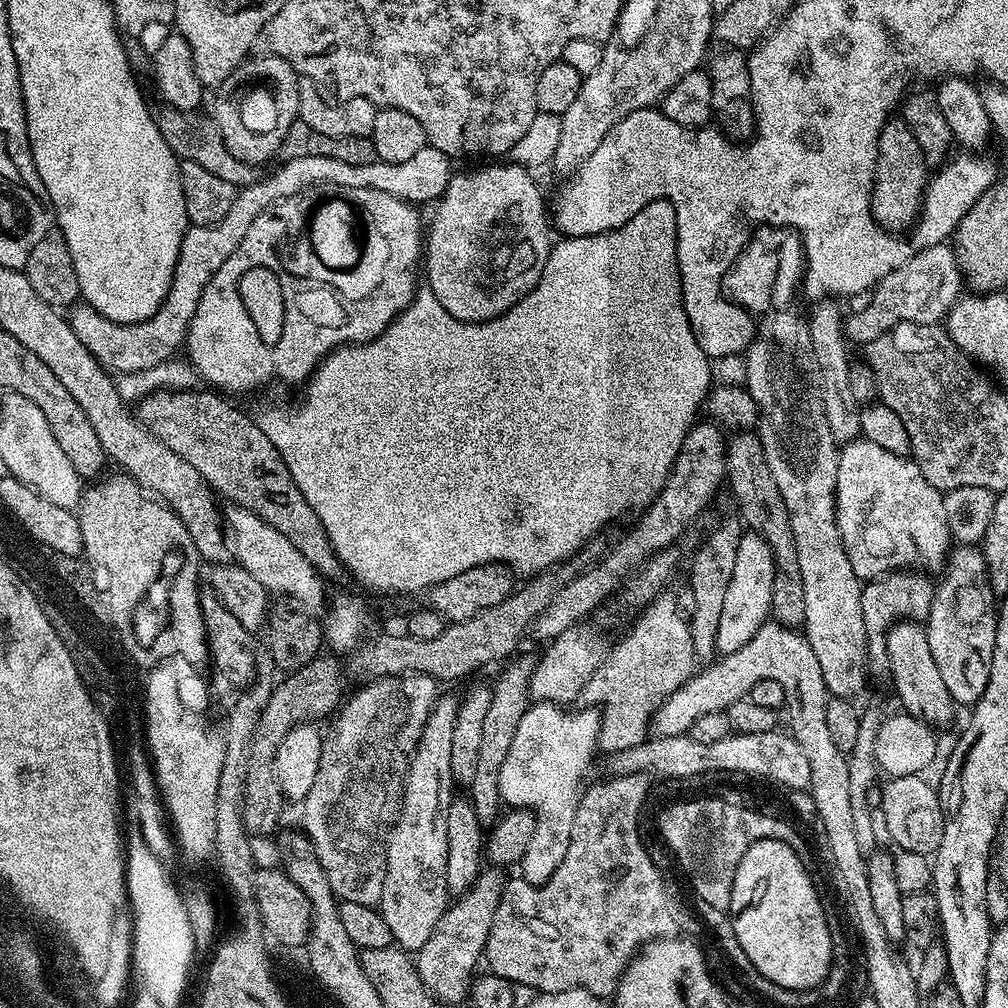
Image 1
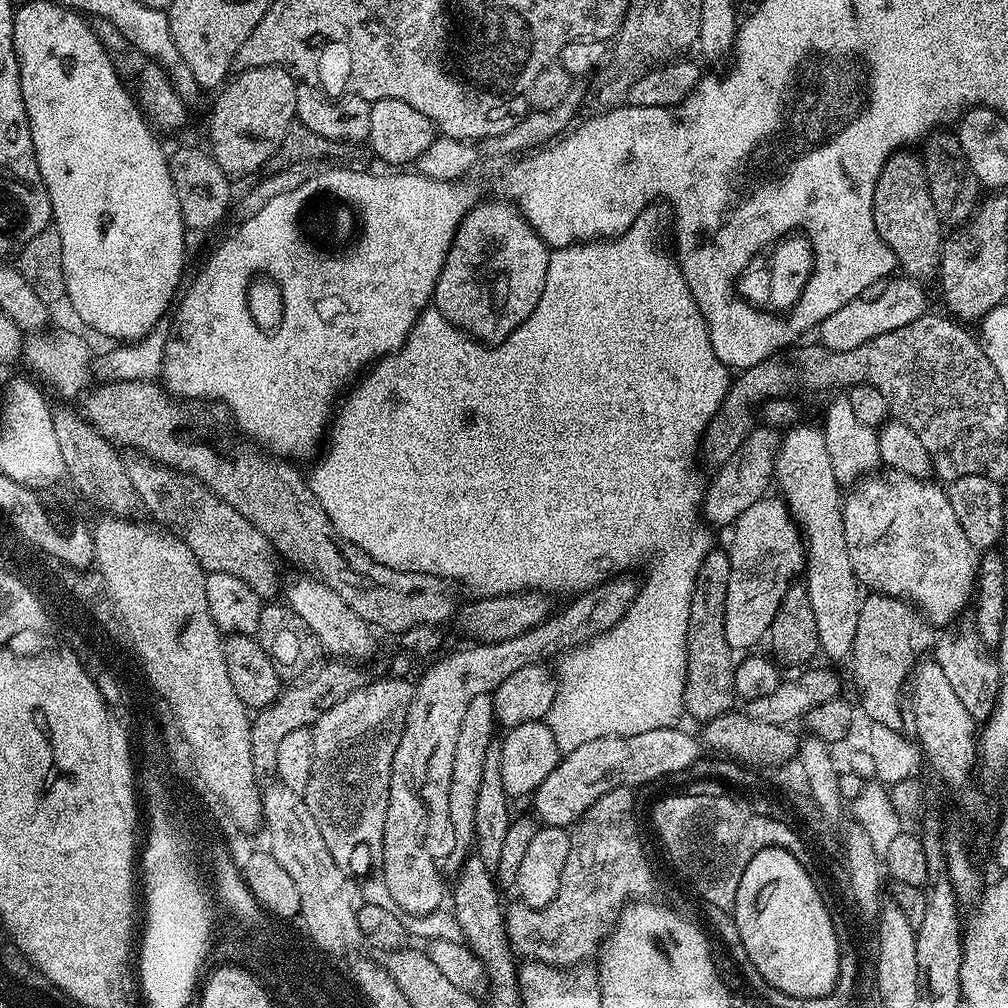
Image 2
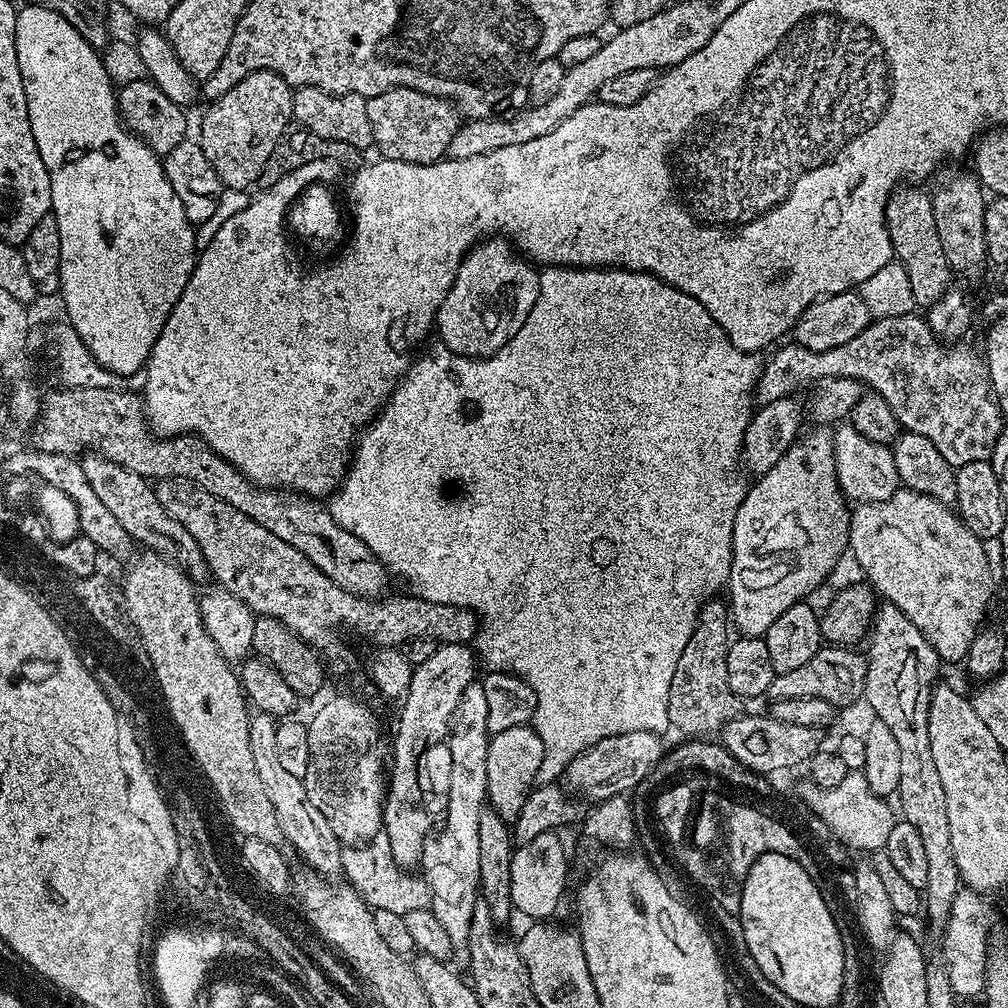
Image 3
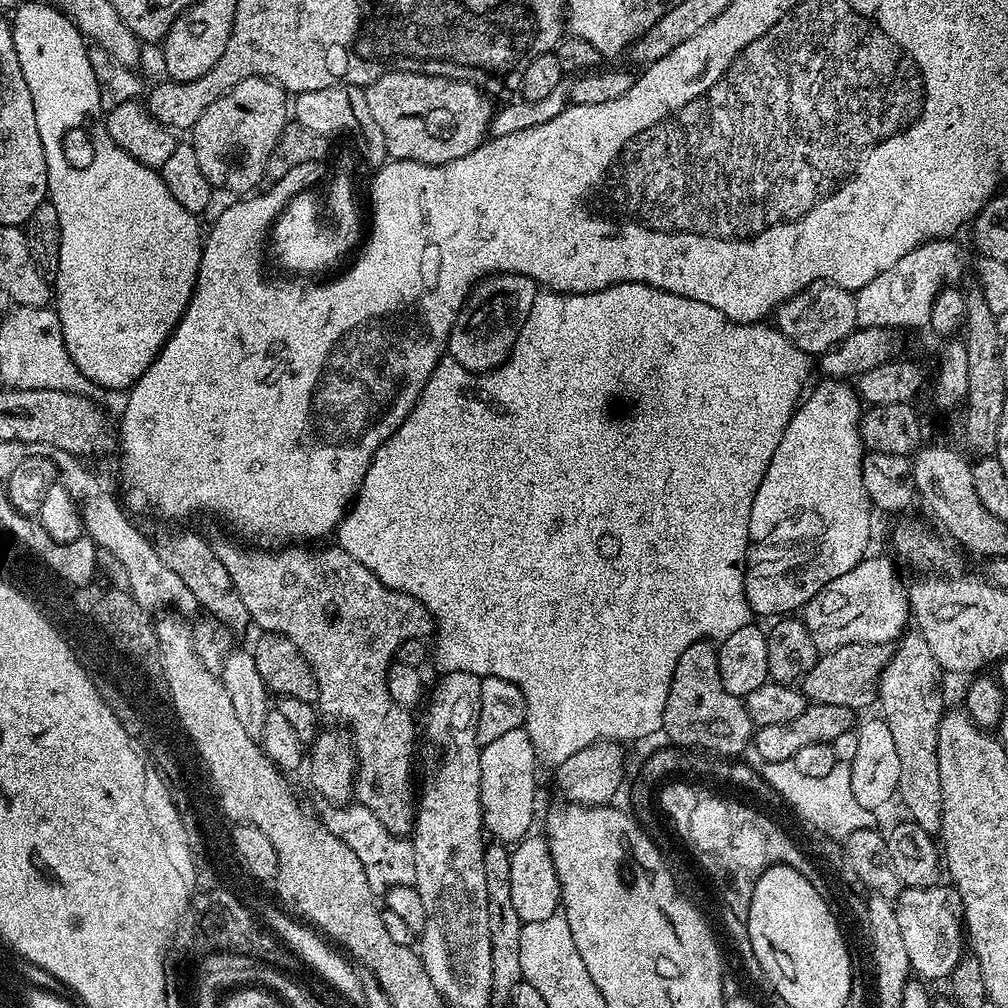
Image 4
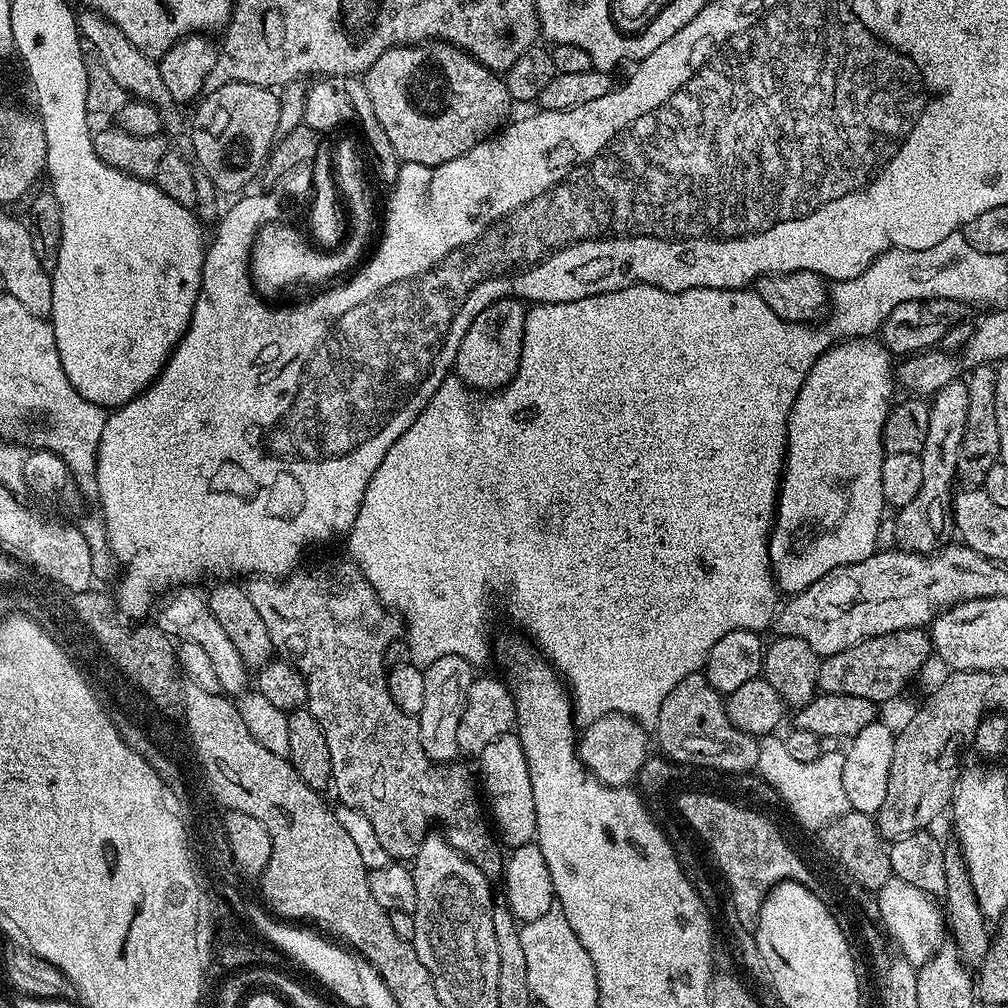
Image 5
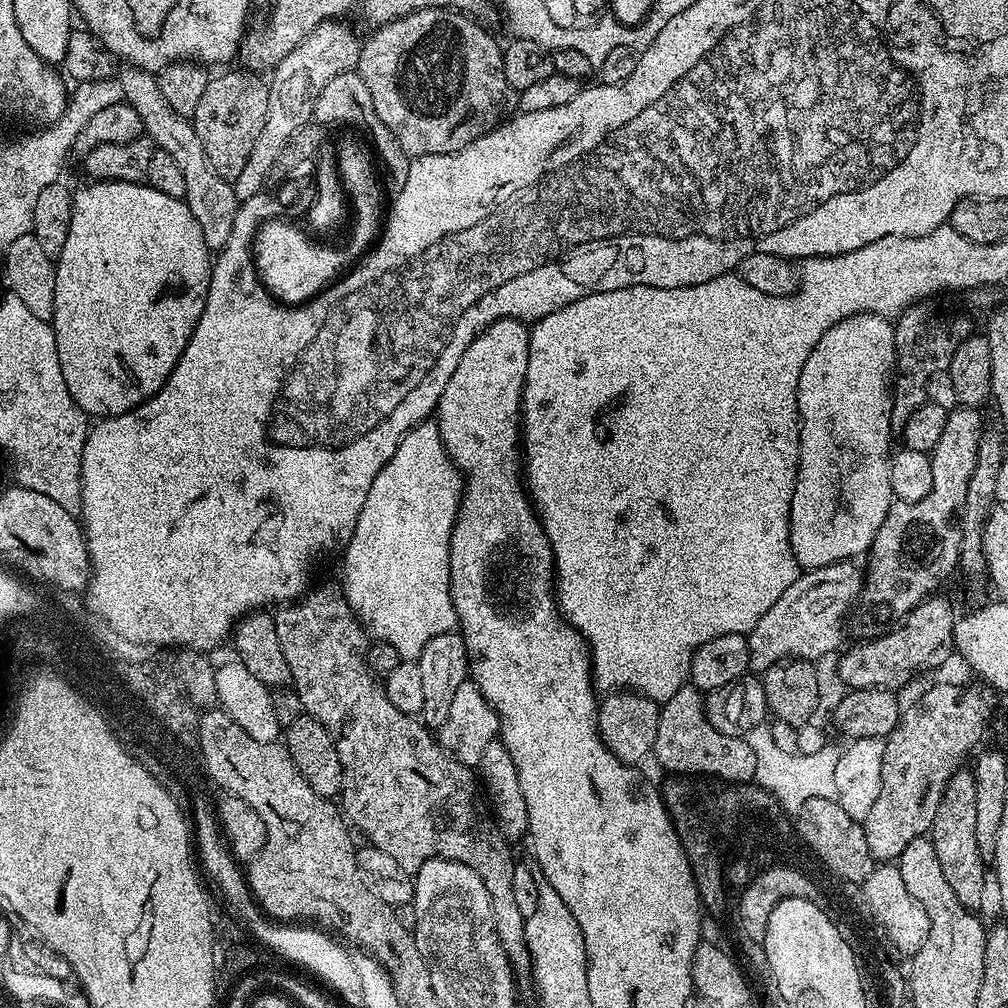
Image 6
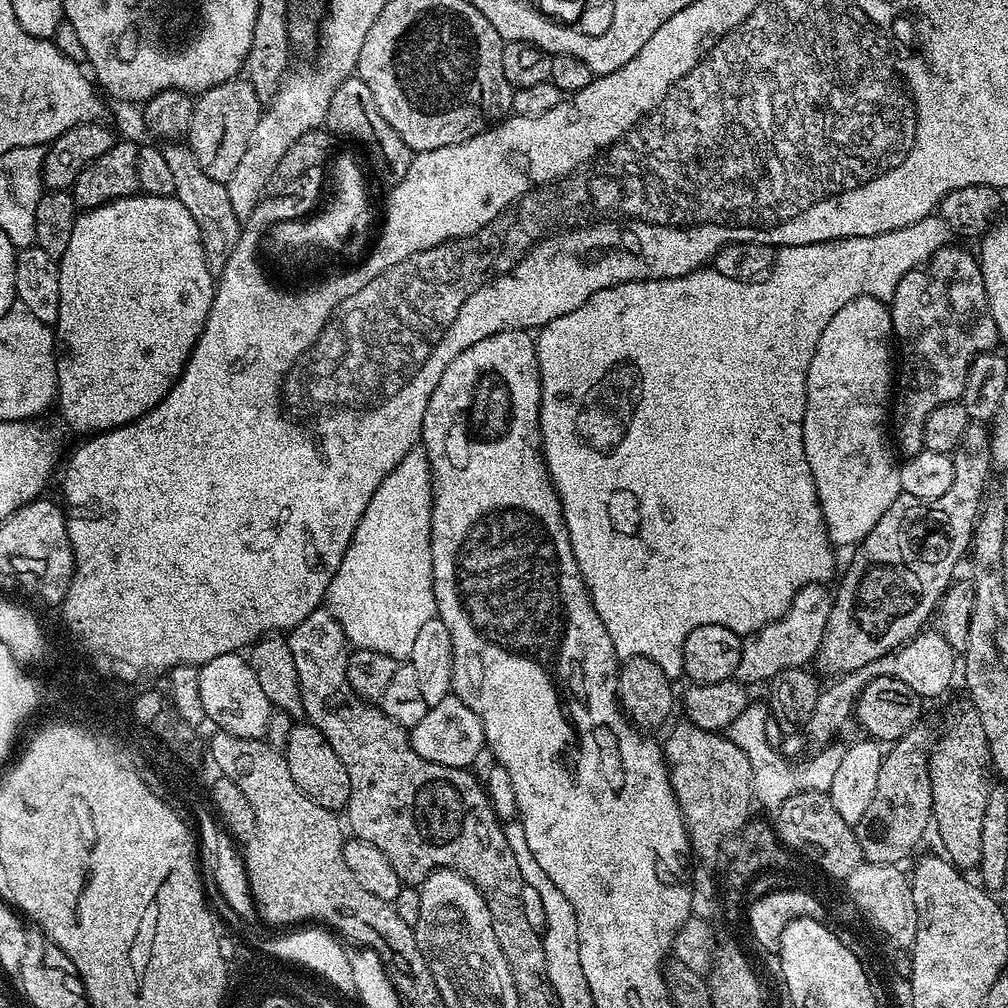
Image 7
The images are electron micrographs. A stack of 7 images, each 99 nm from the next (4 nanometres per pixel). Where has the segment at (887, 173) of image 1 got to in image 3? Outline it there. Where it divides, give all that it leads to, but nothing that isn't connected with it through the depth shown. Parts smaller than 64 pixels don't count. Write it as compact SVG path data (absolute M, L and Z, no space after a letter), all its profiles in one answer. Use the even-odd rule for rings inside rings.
M901 186L892 193L886 206L886 226L895 259L910 278L910 288L917 305L930 306L941 300L953 287L954 273L946 262L946 254L938 238L938 222L934 222L932 197L920 188L923 187Z

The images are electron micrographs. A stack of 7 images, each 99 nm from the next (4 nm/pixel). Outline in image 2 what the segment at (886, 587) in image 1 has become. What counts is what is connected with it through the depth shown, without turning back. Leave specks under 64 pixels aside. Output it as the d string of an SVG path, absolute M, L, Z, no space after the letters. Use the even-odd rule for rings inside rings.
M868 594L861 599L850 665L856 692L864 699L864 712L871 723L890 726L895 732L915 733L914 714L906 689L918 661L933 651L932 632L933 625L907 600L879 594Z

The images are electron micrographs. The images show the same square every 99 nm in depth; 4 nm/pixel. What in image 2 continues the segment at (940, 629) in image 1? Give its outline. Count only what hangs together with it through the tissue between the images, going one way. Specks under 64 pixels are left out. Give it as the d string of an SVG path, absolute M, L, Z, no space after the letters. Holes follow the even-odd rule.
M975 627L948 632L941 640L939 637L934 644L934 659L938 666L942 666L954 695L961 700L962 706L966 706L973 720L987 720L996 705L996 695L1000 693L1000 661L984 647Z

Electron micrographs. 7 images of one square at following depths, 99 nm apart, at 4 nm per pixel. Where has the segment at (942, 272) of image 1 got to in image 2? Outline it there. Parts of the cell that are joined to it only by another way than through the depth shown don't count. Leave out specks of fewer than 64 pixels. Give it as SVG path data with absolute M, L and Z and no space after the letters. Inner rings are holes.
M911 278L899 279L888 282L893 284L886 285L884 293L874 297L873 300L857 298L846 302L846 306L838 306L834 314L827 316L818 326L819 343L832 352L854 350L854 346L862 346L862 342L868 342L870 338L876 338L878 334L896 330L898 326L906 326L925 315L929 311L928 296L924 293L925 285Z

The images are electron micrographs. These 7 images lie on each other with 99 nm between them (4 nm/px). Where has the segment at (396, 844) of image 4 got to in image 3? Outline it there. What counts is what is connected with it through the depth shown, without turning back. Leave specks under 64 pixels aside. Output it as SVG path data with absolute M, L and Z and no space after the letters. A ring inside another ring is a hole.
M381 832L365 848L344 848L340 852L340 866L347 883L356 888L372 909L389 910L403 916L413 910L431 907L432 894L423 877L397 866L388 836Z

